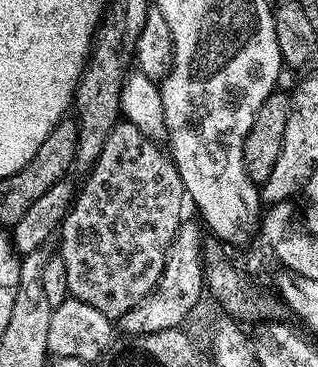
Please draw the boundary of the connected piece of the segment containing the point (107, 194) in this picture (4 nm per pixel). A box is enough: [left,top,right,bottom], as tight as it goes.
[58,121,182,321]

